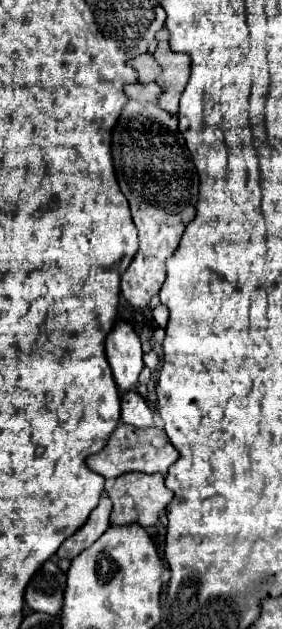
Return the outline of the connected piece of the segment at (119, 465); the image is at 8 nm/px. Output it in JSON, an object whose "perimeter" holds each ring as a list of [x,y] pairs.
{"perimeter":[[[119,424],[107,446],[97,452],[97,454],[91,454],[87,458],[87,466],[95,472],[99,472],[101,476],[105,478],[117,478],[125,472],[145,472],[145,474],[153,474],[153,472],[161,472],[165,474],[169,470],[169,466],[179,458],[179,452],[175,450],[175,446],[169,442],[165,430],[161,428],[135,428],[135,426],[127,426],[127,424]]]}

